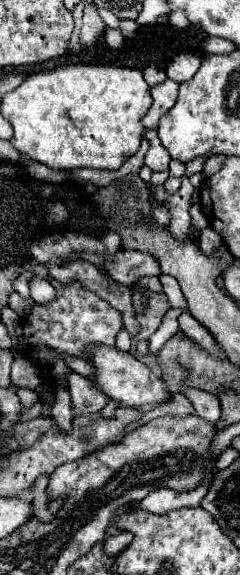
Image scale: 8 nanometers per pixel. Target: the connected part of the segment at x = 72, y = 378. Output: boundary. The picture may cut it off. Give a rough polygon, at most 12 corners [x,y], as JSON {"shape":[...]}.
{"shape":[[68,372],[72,406],[98,412],[108,398],[88,378]]}

